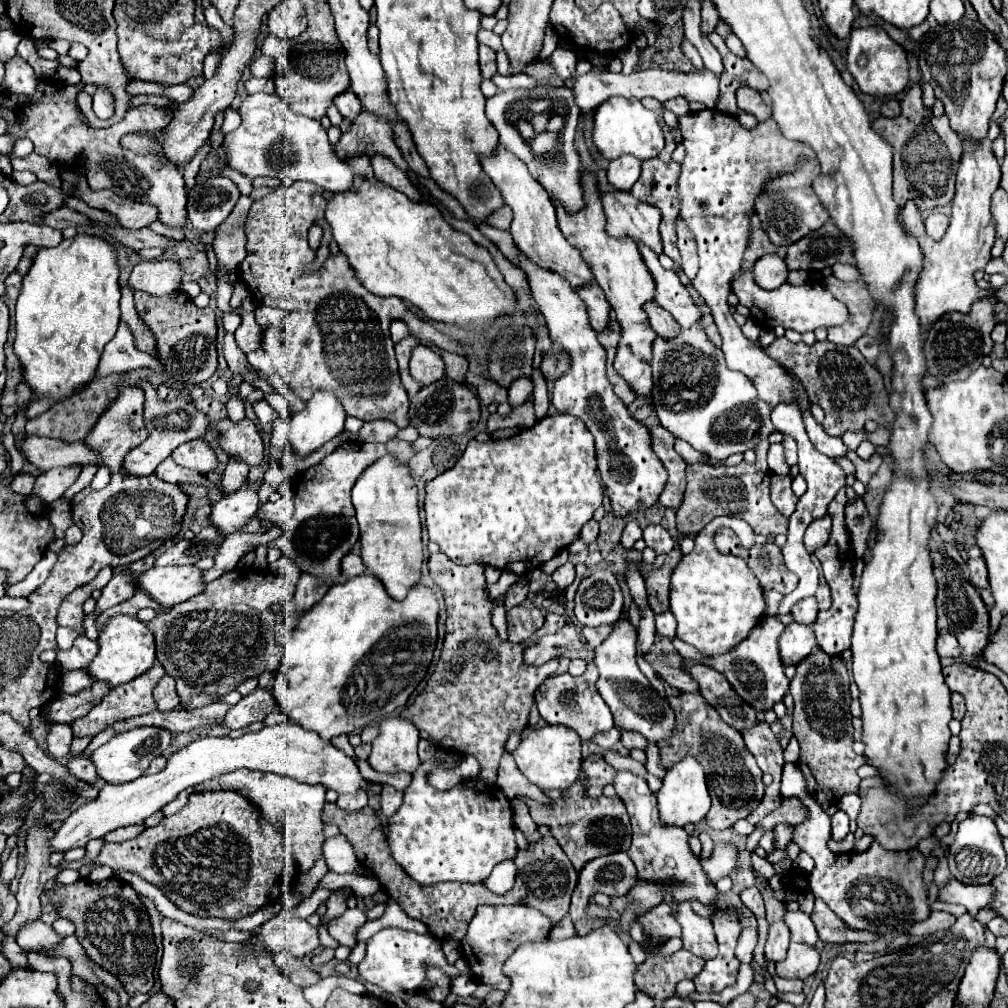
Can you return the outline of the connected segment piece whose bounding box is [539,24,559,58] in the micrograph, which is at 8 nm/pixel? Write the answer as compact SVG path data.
M548 24L545 28L545 35L543 39L543 46L540 51L540 58L548 58L552 52L556 49L559 36L555 33L552 26Z

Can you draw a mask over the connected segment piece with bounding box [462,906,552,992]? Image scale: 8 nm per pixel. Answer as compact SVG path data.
M478 906L476 916L472 918L472 922L468 926L468 934L462 940L462 958L468 962L472 974L480 982L490 984L502 992L508 992L510 980L502 972L506 958L512 956L512 952L520 944L546 940L548 926L552 926L552 920L548 920L548 916L544 916L536 908L528 908L528 906Z

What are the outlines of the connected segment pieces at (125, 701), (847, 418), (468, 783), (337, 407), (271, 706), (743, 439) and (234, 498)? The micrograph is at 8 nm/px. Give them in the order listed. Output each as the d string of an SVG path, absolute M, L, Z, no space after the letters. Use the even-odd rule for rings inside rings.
M158 664L158 666L152 666L150 672L146 672L144 676L138 676L136 680L128 682L128 684L122 684L120 688L112 688L112 692L100 702L100 706L92 708L92 712L88 712L84 718L78 718L72 722L72 730L74 730L74 736L76 738L94 738L96 734L100 734L102 730L106 730L110 724L114 722L120 722L120 720L126 720L126 718L134 718L134 716L144 716L144 714L150 714L154 710L158 710L154 698L152 698L152 688L154 684L164 676L164 668Z
M776 338L768 346L768 356L786 370L794 372L802 380L808 398L822 406L826 412L822 422L826 434L840 436L848 430L862 430L866 420L874 420L882 426L892 420L892 416L888 416L888 406L884 404L884 378L870 362L866 362L856 346L840 346L838 350L832 342L816 342L814 346L806 346L804 342L794 344L788 338Z
M436 750L430 760L420 762L412 774L412 784L404 792L404 804L388 820L386 836L392 858L404 872L422 886L438 882L484 882L492 868L504 860L514 860L518 846L514 836L514 810L506 794L480 778L462 780L450 790L436 790L428 782L428 772L444 768L446 750Z
M314 392L304 410L296 412L290 422L290 446L300 456L314 452L344 432L346 416L342 402L332 392Z
M258 686L254 692L244 696L236 706L232 706L228 710L226 720L224 720L224 728L230 728L230 730L244 728L252 722L264 720L274 710L278 710L278 704L276 704L276 696L274 696L272 688Z
M702 318L690 328L680 328L678 336L656 336L650 364L654 376L652 402L660 424L676 438L686 440L694 450L726 460L736 452L756 448L760 440L766 440L774 432L770 422L772 406L760 402L748 376L726 366L722 350L708 340ZM734 410L736 418L732 414Z
M244 484L240 490L222 496L222 500L212 506L212 522L222 532L232 534L256 514L258 504L260 504L258 490L252 488L250 484Z

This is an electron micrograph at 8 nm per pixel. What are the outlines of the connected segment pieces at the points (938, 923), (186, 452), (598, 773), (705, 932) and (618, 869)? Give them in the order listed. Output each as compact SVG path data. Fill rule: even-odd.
M932 912L928 916L928 920L920 922L920 924L914 924L908 934L910 936L930 936L934 932L940 932L940 930L948 930L952 924L954 924L954 916L948 914L948 912Z
M192 440L182 444L180 448L176 448L176 452L172 452L172 458L176 464L184 468L192 468L200 474L208 474L210 470L216 468L218 462L214 450L204 440Z
M590 754L588 758L584 758L582 770L590 778L590 782L588 782L588 796L592 796L592 798L600 796L602 788L606 784L612 784L612 778L616 774L616 770L610 764L606 764L606 760L602 760L600 754Z
M680 902L678 910L672 912L672 916L678 920L678 924L682 926L682 948L690 950L692 954L710 960L716 958L718 954L718 944L716 944L716 936L712 930L712 922L710 918L702 918L698 916L690 902Z
M616 852L616 854L608 854L608 856L600 856L592 862L588 862L582 872L580 872L580 878L578 878L578 884L576 884L576 890L572 894L572 904L570 904L570 918L574 920L576 924L576 930L580 936L588 934L590 930L594 930L596 926L604 924L600 920L588 920L584 916L584 908L586 904L590 902L592 894L594 892L604 892L608 896L624 896L628 892L628 888L632 888L632 884L636 882L636 868L630 860L630 856L626 852Z

